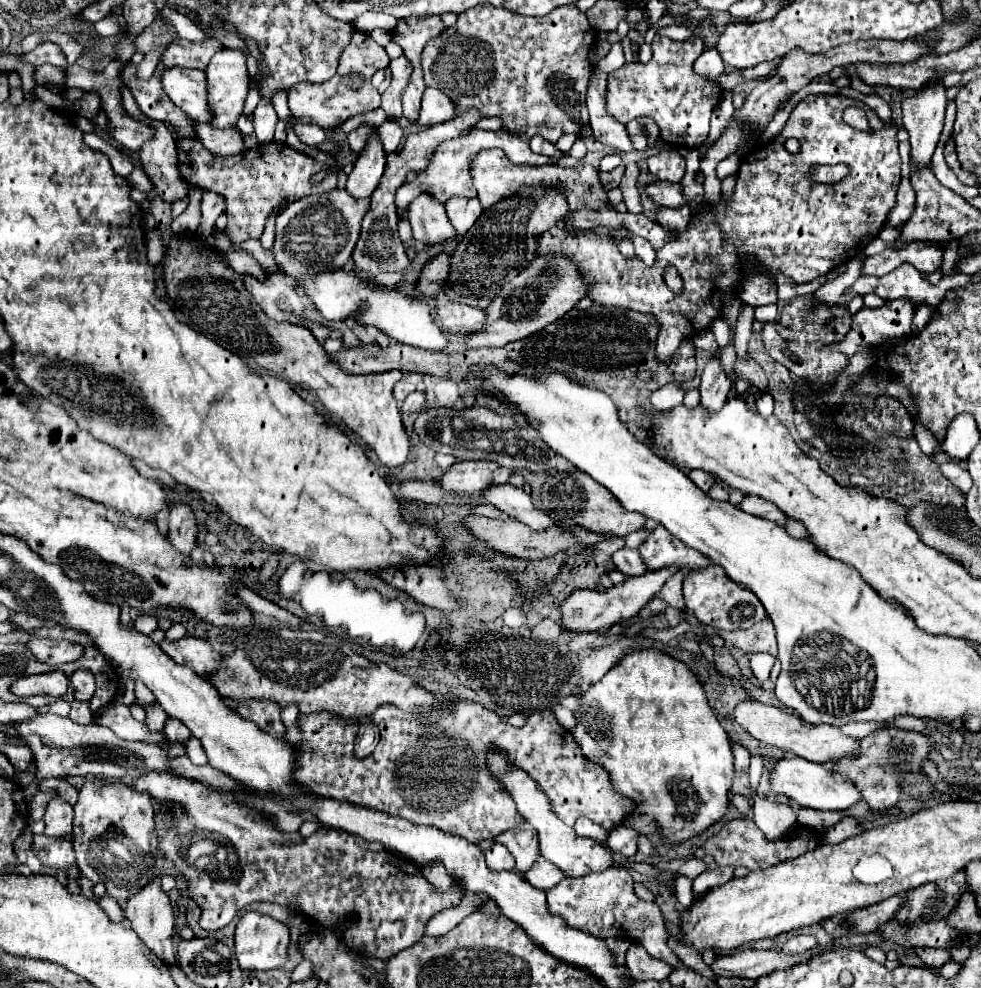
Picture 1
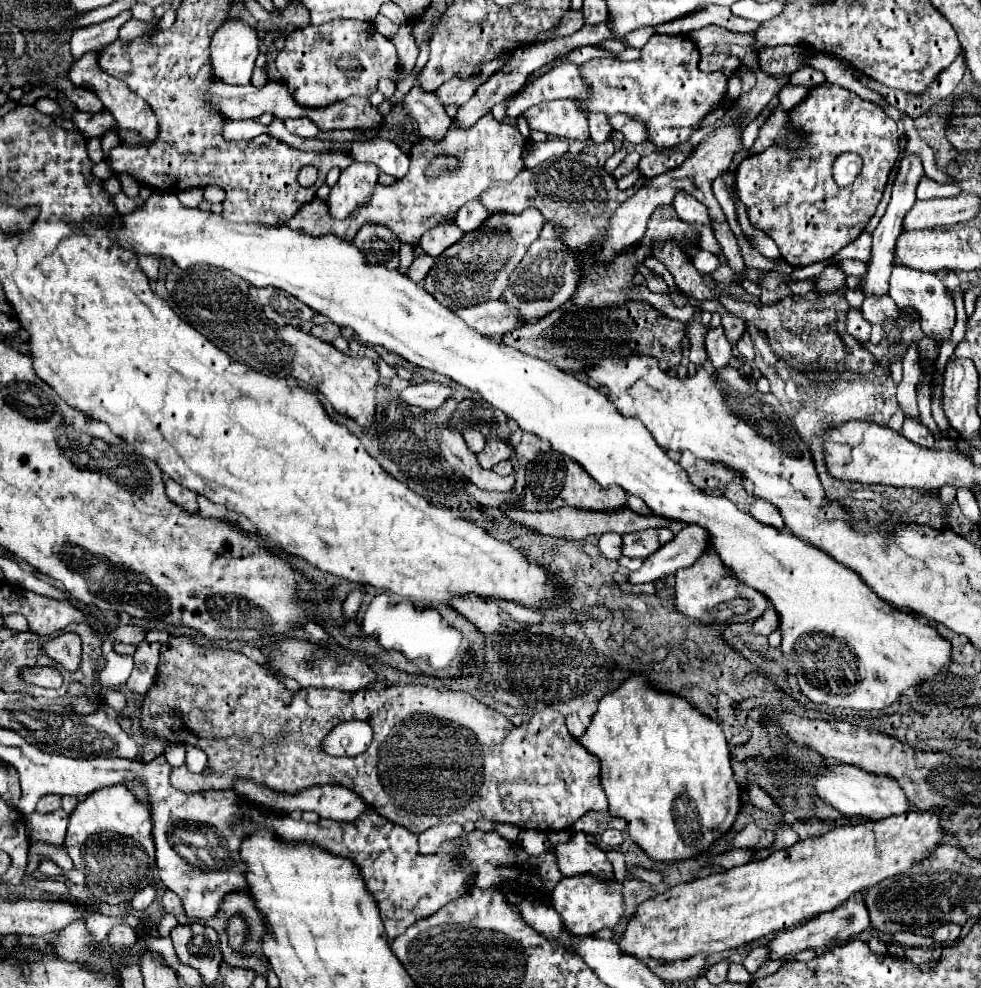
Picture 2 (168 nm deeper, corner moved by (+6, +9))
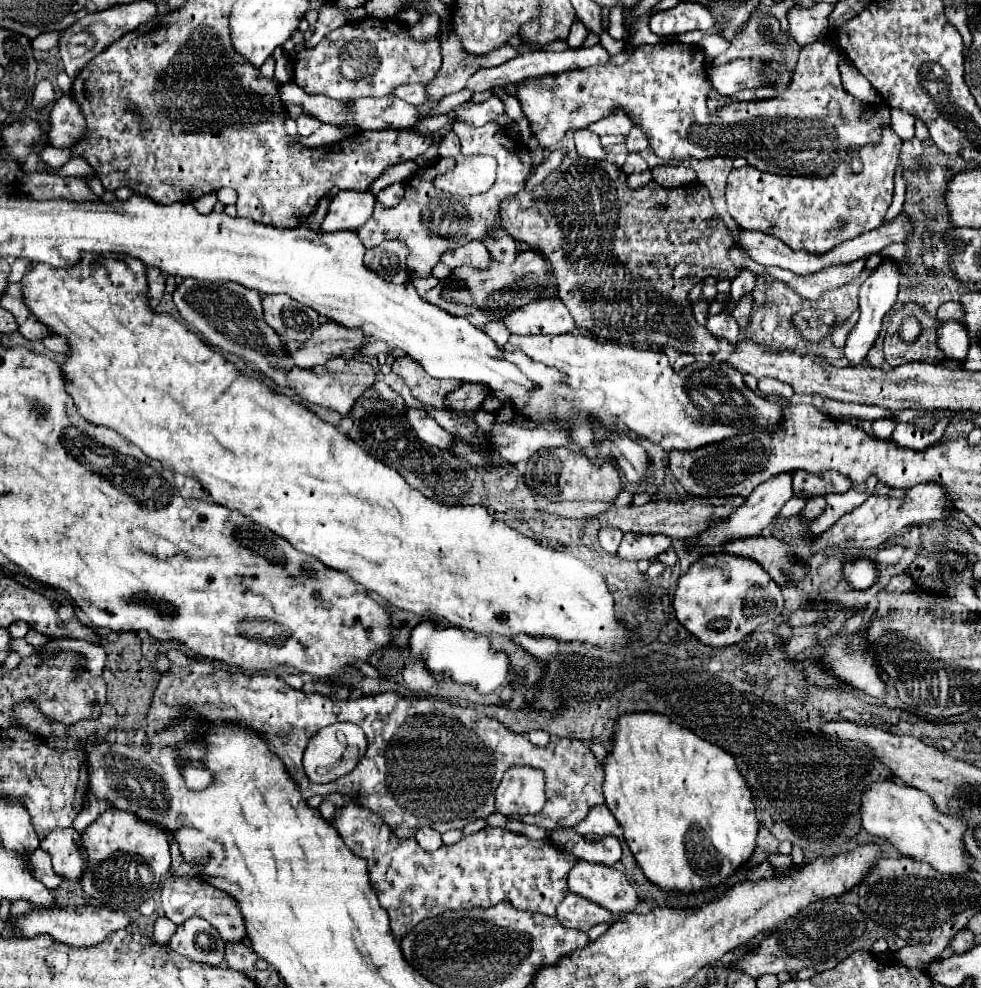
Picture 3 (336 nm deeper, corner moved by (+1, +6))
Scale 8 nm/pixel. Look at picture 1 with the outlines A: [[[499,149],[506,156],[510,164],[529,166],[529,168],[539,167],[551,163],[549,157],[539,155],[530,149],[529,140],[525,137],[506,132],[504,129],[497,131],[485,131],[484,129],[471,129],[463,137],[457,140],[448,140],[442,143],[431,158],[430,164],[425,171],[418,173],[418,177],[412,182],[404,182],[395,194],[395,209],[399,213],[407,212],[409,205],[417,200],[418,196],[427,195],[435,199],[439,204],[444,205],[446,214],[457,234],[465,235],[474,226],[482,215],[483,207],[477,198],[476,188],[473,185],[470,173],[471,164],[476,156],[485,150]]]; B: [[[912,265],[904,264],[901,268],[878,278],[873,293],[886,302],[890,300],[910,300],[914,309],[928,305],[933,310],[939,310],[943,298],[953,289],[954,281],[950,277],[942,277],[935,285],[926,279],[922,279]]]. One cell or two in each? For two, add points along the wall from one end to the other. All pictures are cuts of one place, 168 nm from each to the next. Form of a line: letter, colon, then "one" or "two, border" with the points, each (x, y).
A: two, border (476, 197), (452, 196), (443, 204)
B: one

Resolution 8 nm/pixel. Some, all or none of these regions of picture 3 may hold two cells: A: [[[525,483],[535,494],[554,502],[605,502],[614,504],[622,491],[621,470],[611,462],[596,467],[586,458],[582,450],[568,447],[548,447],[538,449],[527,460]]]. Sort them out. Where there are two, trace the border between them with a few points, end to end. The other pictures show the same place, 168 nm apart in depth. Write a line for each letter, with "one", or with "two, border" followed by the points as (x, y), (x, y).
A: one

